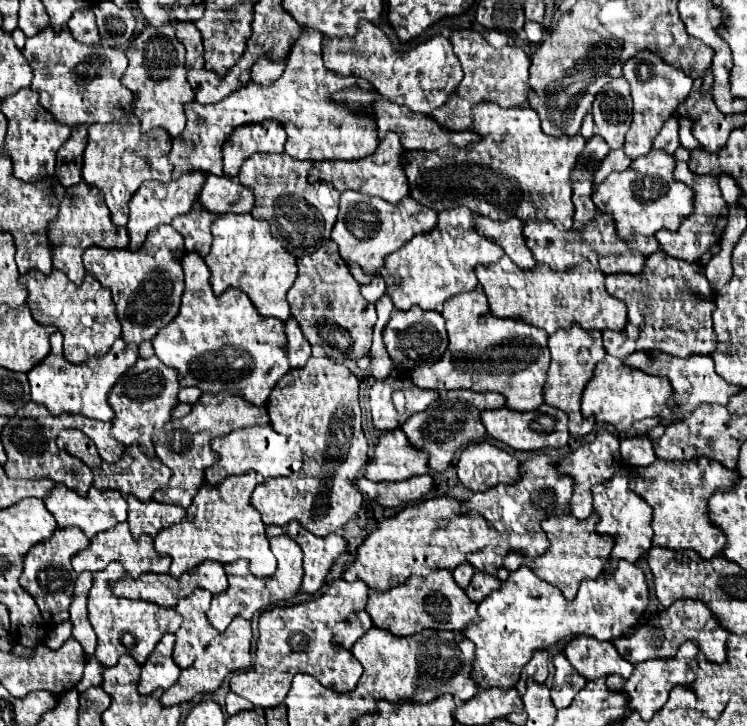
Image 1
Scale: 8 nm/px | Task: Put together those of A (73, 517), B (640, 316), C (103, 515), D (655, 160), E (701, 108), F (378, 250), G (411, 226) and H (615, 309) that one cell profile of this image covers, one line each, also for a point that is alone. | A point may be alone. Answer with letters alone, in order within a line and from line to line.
A C
B
D
E
F G
H

